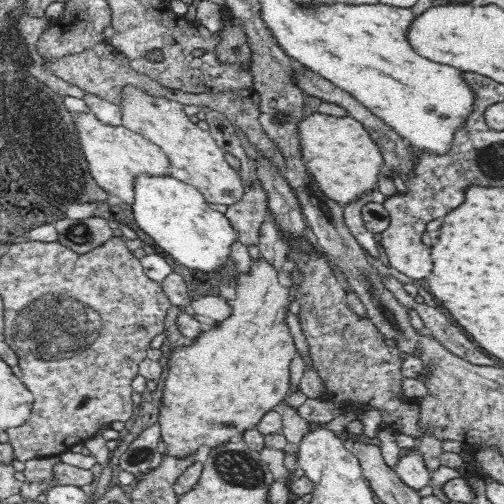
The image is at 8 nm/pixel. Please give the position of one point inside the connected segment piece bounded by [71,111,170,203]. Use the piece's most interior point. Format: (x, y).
(115, 156)

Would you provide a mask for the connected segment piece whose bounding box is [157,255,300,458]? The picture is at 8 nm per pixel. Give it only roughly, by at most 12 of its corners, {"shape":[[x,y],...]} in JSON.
{"shape":[[262,255],[230,316],[168,357],[157,424],[184,458],[284,398],[299,272]]}

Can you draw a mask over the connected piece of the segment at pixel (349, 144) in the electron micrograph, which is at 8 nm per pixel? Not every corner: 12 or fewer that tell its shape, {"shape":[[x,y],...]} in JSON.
{"shape":[[307,110],[304,169],[344,206],[385,162],[360,121]]}

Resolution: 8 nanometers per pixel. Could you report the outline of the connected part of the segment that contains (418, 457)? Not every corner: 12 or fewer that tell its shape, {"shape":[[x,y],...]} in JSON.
{"shape":[[407,448],[394,469],[418,491],[430,484],[431,470],[417,448]]}

